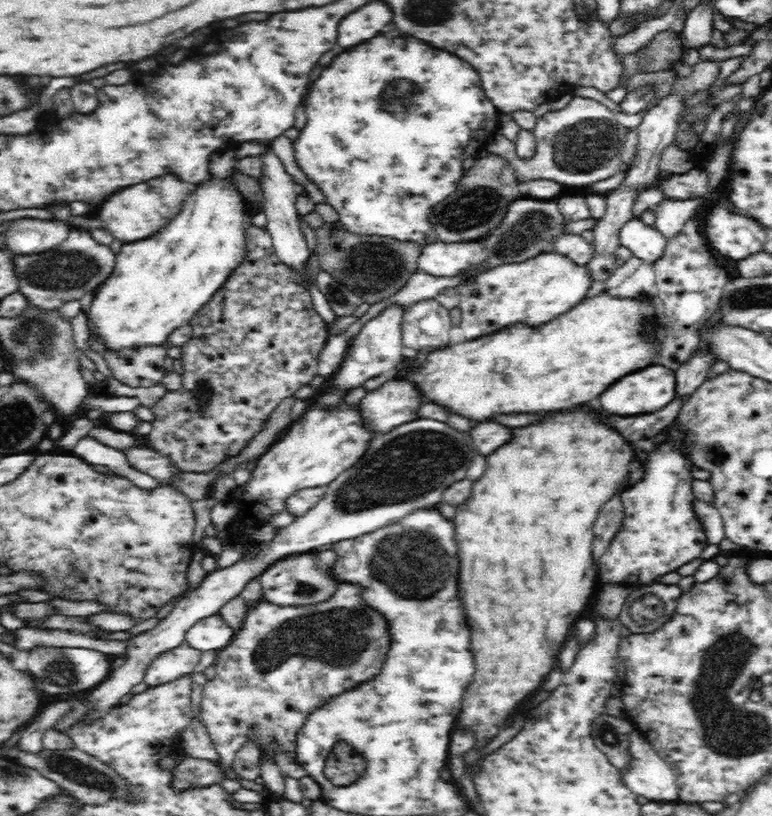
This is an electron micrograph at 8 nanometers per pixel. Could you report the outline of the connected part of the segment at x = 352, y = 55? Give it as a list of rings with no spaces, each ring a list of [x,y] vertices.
[[[394,30],[394,32],[388,32],[386,36],[376,36],[360,46],[354,46],[348,52],[338,54],[328,64],[328,68],[324,68],[320,78],[316,82],[311,82],[310,92],[307,92],[304,98],[307,113],[305,126],[300,128],[297,138],[292,142],[294,156],[298,168],[324,194],[325,203],[336,210],[337,224],[340,224],[342,229],[358,237],[386,237],[398,242],[414,242],[420,246],[427,244],[428,238],[435,234],[431,214],[442,202],[449,200],[452,194],[461,189],[460,185],[468,176],[468,171],[464,168],[464,160],[472,157],[476,151],[486,150],[487,145],[493,142],[499,130],[499,118],[502,113],[487,97],[480,80],[476,70],[472,70],[472,66],[466,64],[464,60],[448,52],[430,48],[416,38],[408,38],[408,34],[402,34],[400,38],[400,34]]]

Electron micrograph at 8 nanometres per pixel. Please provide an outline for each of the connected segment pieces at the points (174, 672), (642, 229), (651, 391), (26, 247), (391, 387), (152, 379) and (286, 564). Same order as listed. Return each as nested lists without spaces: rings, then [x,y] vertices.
[[[184,640],[180,646],[163,653],[160,658],[156,658],[150,664],[144,677],[144,683],[151,687],[162,686],[180,677],[190,676],[200,660],[201,652],[191,648]]]
[[[640,218],[624,222],[616,232],[616,238],[620,246],[630,250],[634,257],[648,262],[658,260],[667,244],[660,231],[646,225]]]
[[[646,366],[642,370],[636,370],[628,376],[624,376],[624,378],[620,378],[610,388],[606,388],[600,394],[598,404],[608,414],[620,414],[620,416],[652,414],[652,412],[664,408],[666,404],[670,404],[672,394],[674,394],[674,374],[672,374],[672,370],[668,372],[668,368],[664,368],[664,366]]]
[[[19,220],[8,232],[11,254],[32,255],[60,246],[71,230],[62,220]]]
[[[388,382],[380,390],[366,394],[360,402],[362,426],[369,436],[385,435],[406,422],[416,420],[420,398],[412,386],[400,386],[400,382]]]
[[[162,346],[140,349],[128,356],[106,358],[107,366],[116,380],[127,386],[150,388],[166,378],[164,360],[168,349]]]
[[[314,551],[292,554],[275,561],[258,577],[263,589],[262,600],[277,606],[323,605],[336,596],[342,582],[335,574],[334,567],[323,564],[319,553]]]

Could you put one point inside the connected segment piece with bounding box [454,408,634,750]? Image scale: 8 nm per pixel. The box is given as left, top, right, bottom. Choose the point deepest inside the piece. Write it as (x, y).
(525, 537)

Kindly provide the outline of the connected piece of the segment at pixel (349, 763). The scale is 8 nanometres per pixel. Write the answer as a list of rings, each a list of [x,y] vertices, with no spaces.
[[[340,738],[334,742],[334,748],[326,756],[324,772],[332,784],[347,787],[364,776],[366,760],[355,746]]]

